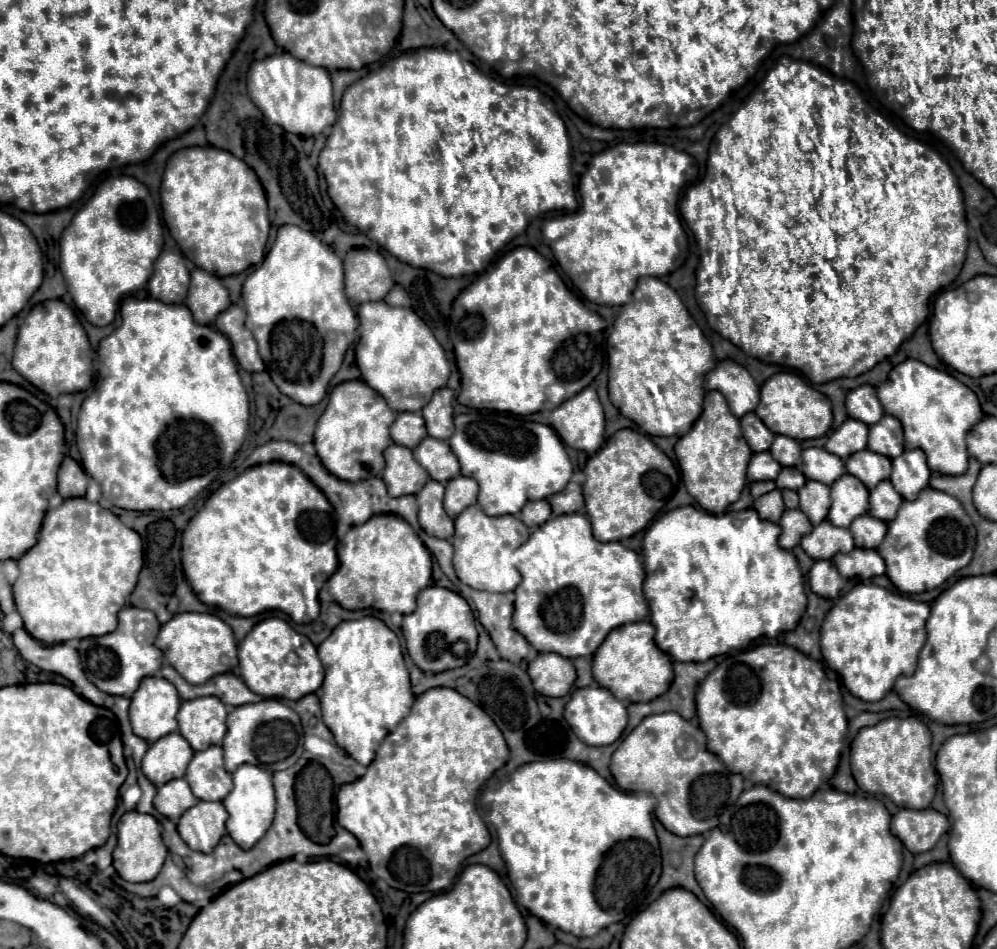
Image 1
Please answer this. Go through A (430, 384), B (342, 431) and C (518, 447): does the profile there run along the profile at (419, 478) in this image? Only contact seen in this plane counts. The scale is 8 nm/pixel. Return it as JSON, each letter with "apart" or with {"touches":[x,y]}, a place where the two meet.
{"A":"apart","B":{"touches":[384,458]},"C":"apart"}

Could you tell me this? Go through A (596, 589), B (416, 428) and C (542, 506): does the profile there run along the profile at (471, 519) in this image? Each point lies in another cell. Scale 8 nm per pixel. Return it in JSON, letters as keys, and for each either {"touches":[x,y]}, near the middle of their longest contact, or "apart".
{"A":{"touches":[514,560]},"B":"apart","C":{"touches":[523,523]}}

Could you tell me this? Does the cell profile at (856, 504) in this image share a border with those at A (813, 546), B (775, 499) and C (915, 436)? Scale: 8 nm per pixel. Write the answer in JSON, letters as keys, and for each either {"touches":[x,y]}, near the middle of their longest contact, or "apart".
{"A":{"touches":[837,524]},"B":"apart","C":"apart"}

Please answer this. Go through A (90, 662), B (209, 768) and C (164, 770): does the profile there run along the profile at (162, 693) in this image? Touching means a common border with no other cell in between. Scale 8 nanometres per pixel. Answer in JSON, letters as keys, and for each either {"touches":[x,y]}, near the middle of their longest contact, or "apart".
{"A":{"touches":[141,682]},"B":"apart","C":{"touches":[164,735]}}

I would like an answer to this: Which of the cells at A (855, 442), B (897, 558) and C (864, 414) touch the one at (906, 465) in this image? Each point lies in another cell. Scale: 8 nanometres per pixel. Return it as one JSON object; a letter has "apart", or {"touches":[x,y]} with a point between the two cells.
{"A":"apart","B":{"touches":[915,497]},"C":"apart"}

